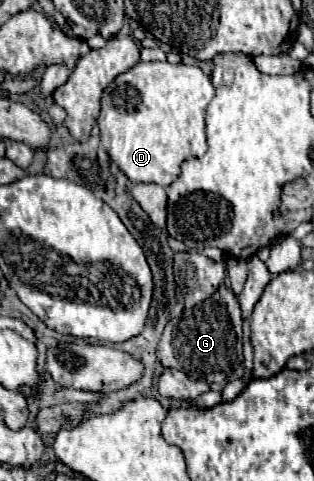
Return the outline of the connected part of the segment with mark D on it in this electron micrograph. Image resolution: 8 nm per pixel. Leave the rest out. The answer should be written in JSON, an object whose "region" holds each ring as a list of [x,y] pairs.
{"region":[[[137,62],[131,70],[119,74],[103,92],[101,98],[101,114],[97,118],[99,124],[101,146],[107,150],[107,154],[111,156],[111,160],[119,166],[119,170],[131,180],[131,182],[153,182],[153,184],[161,184],[163,188],[167,188],[169,184],[173,184],[181,172],[181,162],[187,158],[197,158],[203,156],[207,152],[207,142],[205,142],[205,108],[209,106],[211,98],[215,96],[215,88],[211,84],[211,78],[207,74],[203,74],[203,70],[199,66],[185,66],[185,64],[169,64],[169,62]]]}

